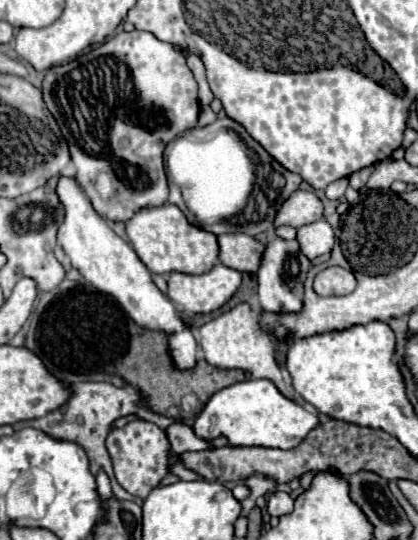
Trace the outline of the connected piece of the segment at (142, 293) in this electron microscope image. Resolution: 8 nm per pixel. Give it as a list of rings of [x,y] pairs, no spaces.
[[[59,175],[57,181],[57,197],[65,207],[65,219],[57,231],[57,243],[63,247],[71,265],[79,269],[79,273],[99,291],[111,295],[121,303],[121,307],[129,313],[129,317],[147,329],[161,329],[171,335],[169,347],[173,355],[173,363],[179,369],[193,369],[197,363],[197,343],[193,331],[181,321],[181,313],[175,309],[173,301],[169,301],[151,281],[151,273],[141,263],[137,253],[131,249],[127,241],[123,241],[109,225],[109,221],[97,215],[91,207],[91,201],[85,197],[83,189],[67,175]]]

